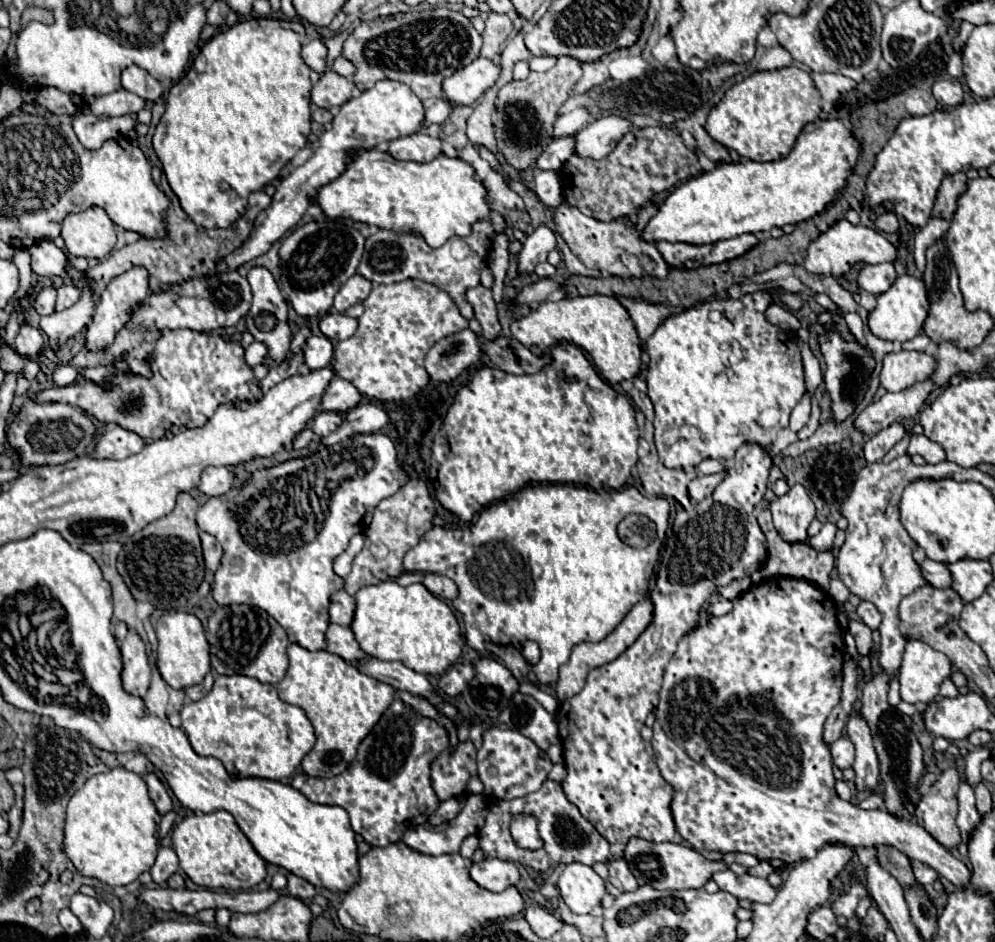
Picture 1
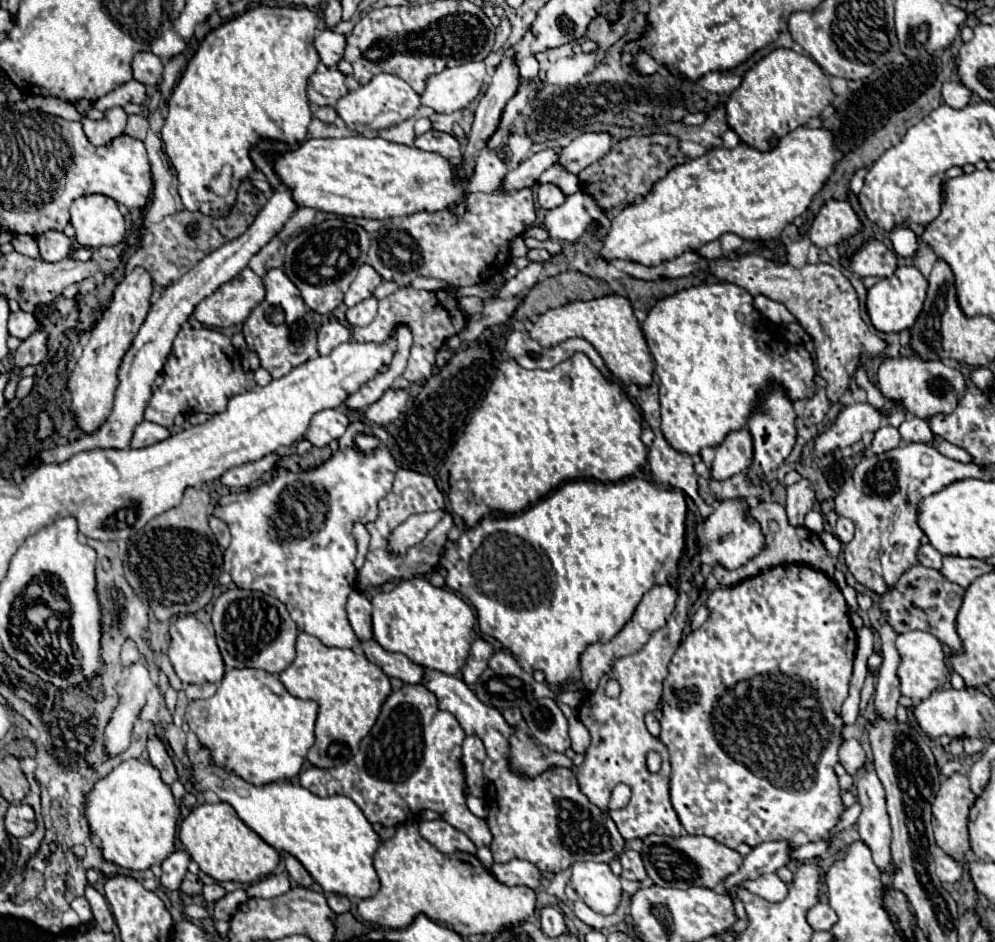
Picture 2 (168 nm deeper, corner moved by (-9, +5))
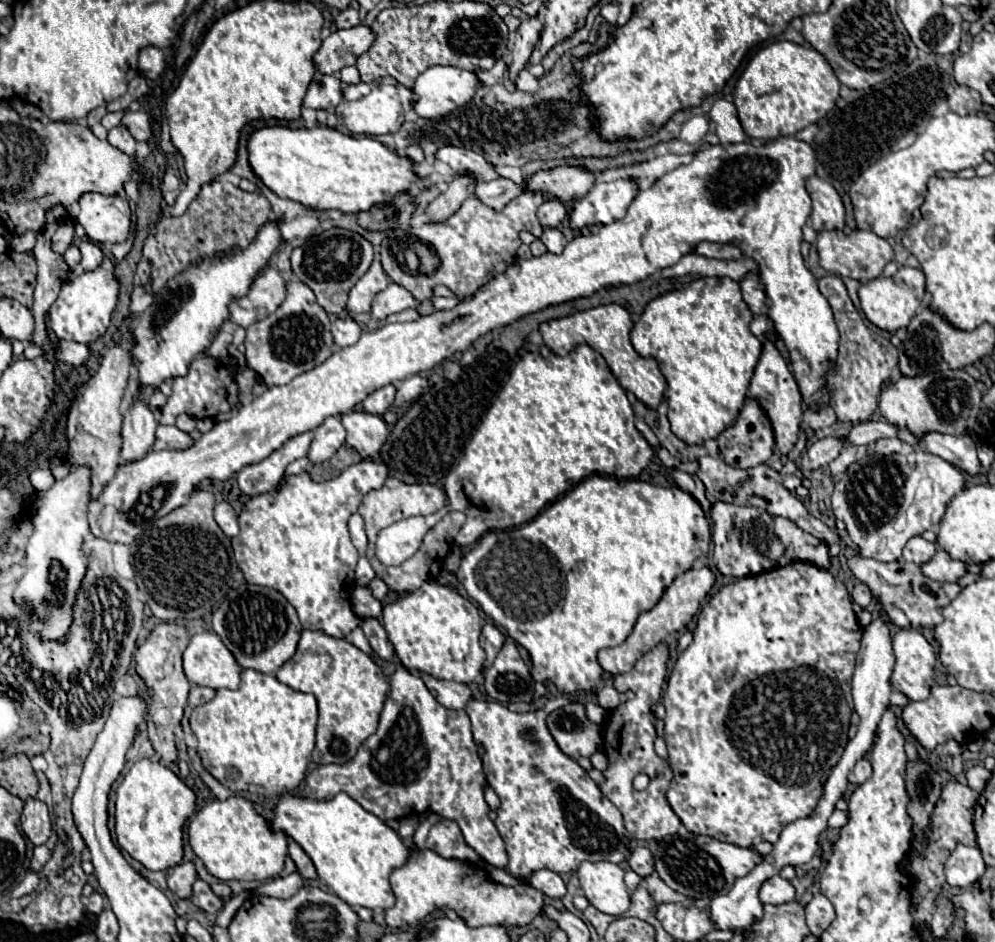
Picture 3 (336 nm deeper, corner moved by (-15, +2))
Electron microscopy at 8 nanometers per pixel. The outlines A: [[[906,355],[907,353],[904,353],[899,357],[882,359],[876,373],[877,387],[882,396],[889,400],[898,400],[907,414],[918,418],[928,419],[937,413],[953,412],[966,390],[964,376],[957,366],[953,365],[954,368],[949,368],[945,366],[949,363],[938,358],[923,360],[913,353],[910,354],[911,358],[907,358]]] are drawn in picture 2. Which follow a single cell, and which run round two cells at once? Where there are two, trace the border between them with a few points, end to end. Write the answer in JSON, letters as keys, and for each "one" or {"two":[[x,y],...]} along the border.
{"A":"one"}

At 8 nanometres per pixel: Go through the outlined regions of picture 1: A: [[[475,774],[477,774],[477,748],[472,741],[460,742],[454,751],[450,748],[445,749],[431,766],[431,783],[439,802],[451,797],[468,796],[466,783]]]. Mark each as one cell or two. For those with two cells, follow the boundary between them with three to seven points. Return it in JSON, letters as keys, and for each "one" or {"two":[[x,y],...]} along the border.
{"A":"one"}

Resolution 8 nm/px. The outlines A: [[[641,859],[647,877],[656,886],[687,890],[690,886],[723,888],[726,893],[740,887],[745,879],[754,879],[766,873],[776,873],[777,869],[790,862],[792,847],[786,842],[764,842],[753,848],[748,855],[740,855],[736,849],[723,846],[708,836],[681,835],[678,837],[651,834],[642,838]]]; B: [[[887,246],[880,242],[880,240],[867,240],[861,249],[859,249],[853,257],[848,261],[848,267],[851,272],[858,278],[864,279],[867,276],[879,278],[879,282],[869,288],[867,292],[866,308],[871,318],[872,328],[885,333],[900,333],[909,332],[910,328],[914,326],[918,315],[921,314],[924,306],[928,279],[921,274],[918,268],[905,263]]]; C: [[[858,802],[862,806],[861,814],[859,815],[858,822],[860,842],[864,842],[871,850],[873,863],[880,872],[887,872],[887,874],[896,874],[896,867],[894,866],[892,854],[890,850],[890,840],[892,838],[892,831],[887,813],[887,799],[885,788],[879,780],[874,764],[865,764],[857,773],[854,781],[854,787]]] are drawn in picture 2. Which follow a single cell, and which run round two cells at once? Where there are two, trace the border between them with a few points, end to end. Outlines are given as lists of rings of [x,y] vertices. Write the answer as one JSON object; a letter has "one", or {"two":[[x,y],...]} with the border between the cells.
{"A":{"two":[[744,856],[740,866],[721,883],[721,887]]},"B":{"two":[[901,263],[889,277],[879,279]]},"C":"one"}

